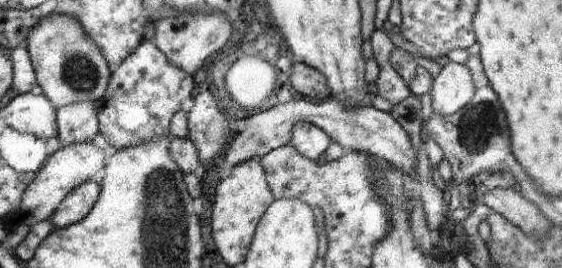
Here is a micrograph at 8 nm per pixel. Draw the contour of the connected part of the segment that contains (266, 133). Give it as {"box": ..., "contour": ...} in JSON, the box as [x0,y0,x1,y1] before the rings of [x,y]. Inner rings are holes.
{"box":[223,96,419,178],"contour":[[[294,96],[288,103],[277,102],[270,109],[248,117],[245,130],[235,136],[223,154],[224,171],[243,162],[260,159],[270,151],[289,144],[293,127],[298,122],[307,122],[326,130],[345,151],[375,155],[375,157],[393,164],[405,174],[410,174],[412,178],[419,177],[419,171],[417,171],[419,169],[419,146],[415,148],[415,145],[411,143],[411,137],[407,135],[404,127],[390,112],[376,110],[373,106],[351,108],[346,105],[346,99],[333,97],[327,101],[321,101],[321,103],[313,103],[313,101]]]}

